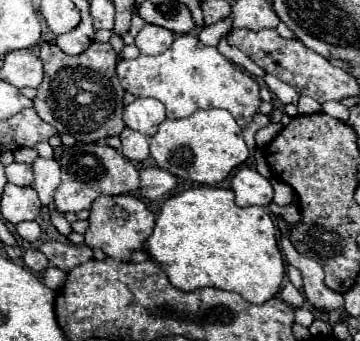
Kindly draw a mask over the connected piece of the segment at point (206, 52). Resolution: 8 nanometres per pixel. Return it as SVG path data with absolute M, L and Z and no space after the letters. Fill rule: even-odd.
M192 34L176 36L174 44L158 56L138 56L134 60L120 58L116 72L126 92L136 98L160 100L166 106L168 118L188 118L200 108L224 108L240 126L246 126L262 102L258 96L258 84L248 72L234 68L234 64L216 48L204 46Z

